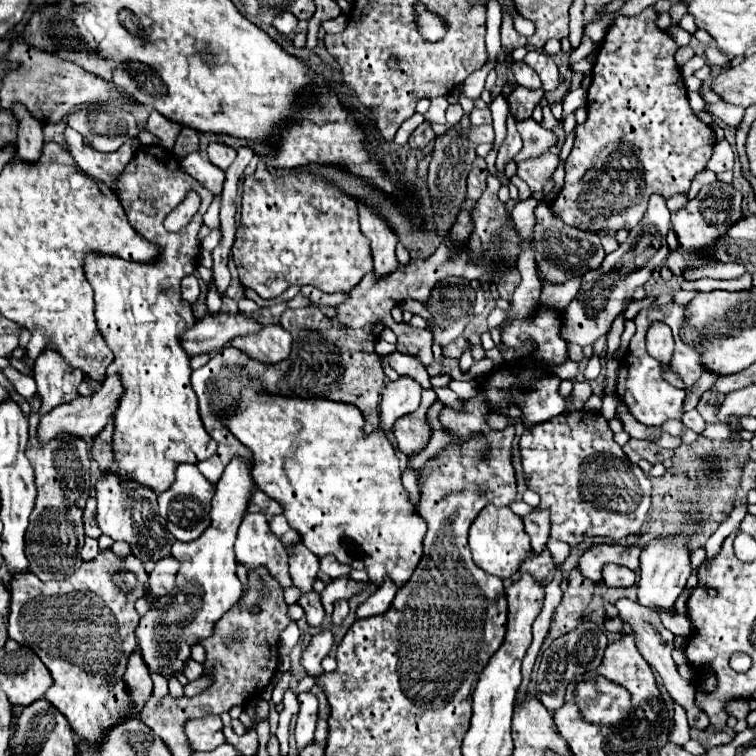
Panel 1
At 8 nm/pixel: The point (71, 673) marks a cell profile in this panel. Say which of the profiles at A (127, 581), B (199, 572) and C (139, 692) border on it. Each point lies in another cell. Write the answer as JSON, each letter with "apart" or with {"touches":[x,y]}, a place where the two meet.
{"A":{"touches":[124,569]},"B":{"touches":[135,633]},"C":{"touches":[125,683]}}

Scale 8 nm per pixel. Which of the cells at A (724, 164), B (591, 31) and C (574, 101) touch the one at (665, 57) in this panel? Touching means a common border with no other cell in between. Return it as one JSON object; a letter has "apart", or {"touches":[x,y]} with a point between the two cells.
{"A":{"touches":[711,153]},"B":{"touches":[605,32]},"C":{"touches":[587,97]}}

